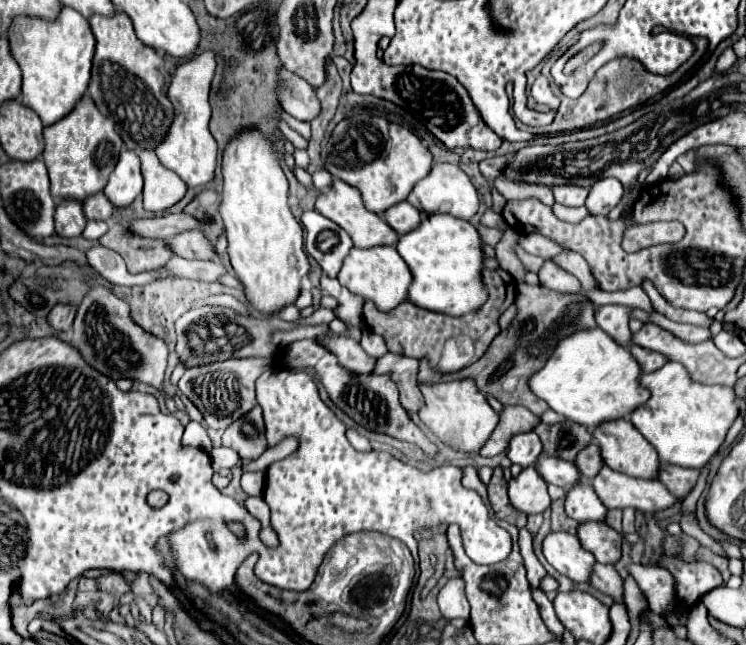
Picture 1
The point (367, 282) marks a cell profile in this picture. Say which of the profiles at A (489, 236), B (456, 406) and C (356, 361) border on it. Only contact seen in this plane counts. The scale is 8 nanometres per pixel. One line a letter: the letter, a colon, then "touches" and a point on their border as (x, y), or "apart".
A: apart
B: apart
C: apart

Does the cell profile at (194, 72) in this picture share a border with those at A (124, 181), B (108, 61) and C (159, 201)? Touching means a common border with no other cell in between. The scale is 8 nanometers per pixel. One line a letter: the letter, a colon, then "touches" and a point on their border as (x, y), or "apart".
A: apart
B: touches (174, 113)
C: touches (170, 169)

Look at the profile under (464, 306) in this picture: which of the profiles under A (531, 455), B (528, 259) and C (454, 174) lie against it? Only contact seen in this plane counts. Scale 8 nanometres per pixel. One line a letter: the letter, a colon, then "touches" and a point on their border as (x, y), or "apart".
A: apart
B: apart
C: touches (449, 214)

